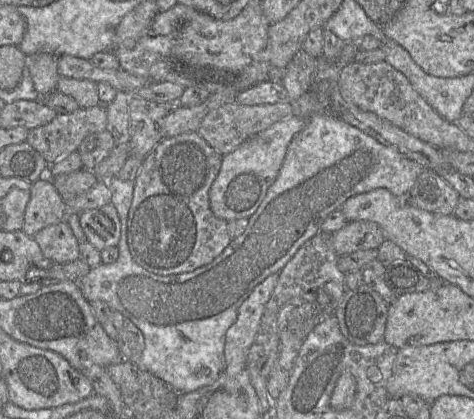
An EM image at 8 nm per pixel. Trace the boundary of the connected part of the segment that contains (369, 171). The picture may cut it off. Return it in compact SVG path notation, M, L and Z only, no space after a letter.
M327 110L316 112L306 119L306 124L304 128L291 141L288 147L285 160L274 184L269 188L265 199L263 200L257 211L249 218L249 224L245 232L240 237L233 239L231 244L212 263L198 268L192 272L169 276L156 275L140 266L132 258L128 246L128 219L130 207L133 200L135 183L134 181L121 180L117 176L112 177L108 179L108 183L112 191L111 202L117 209L121 222L121 237L118 244L119 257L114 263L102 263L92 268L89 274L78 282L79 287L87 301L89 301L90 303L98 300L105 302L111 308L111 310L120 312L126 319L129 319L131 322L133 322L133 324L135 324L143 333L145 348L142 352L140 364L138 366L139 368L143 368L149 373L155 375L156 377L161 379L166 385L168 385L170 388L174 389L179 393L189 393L196 391L202 387L213 384L218 379L221 372L224 370L224 345L226 333L236 321L238 310L242 303L250 296L253 290L267 277L273 274L279 274L281 270L287 265L287 263L294 257L297 251L308 240L312 239L321 232L321 226L324 220L331 212L341 210L342 205L348 198L361 193L370 192L377 188L387 189L393 195L408 200L410 190L423 170L424 167L422 165L410 160L408 157L401 154L394 147L382 144L377 139L367 135L355 126L344 122L343 120L336 117Z

